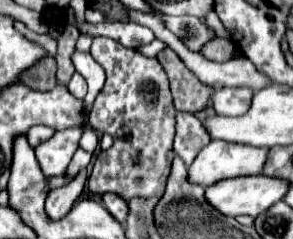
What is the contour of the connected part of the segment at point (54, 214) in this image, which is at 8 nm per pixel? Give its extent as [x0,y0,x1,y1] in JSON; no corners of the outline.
[45,170,87,220]

